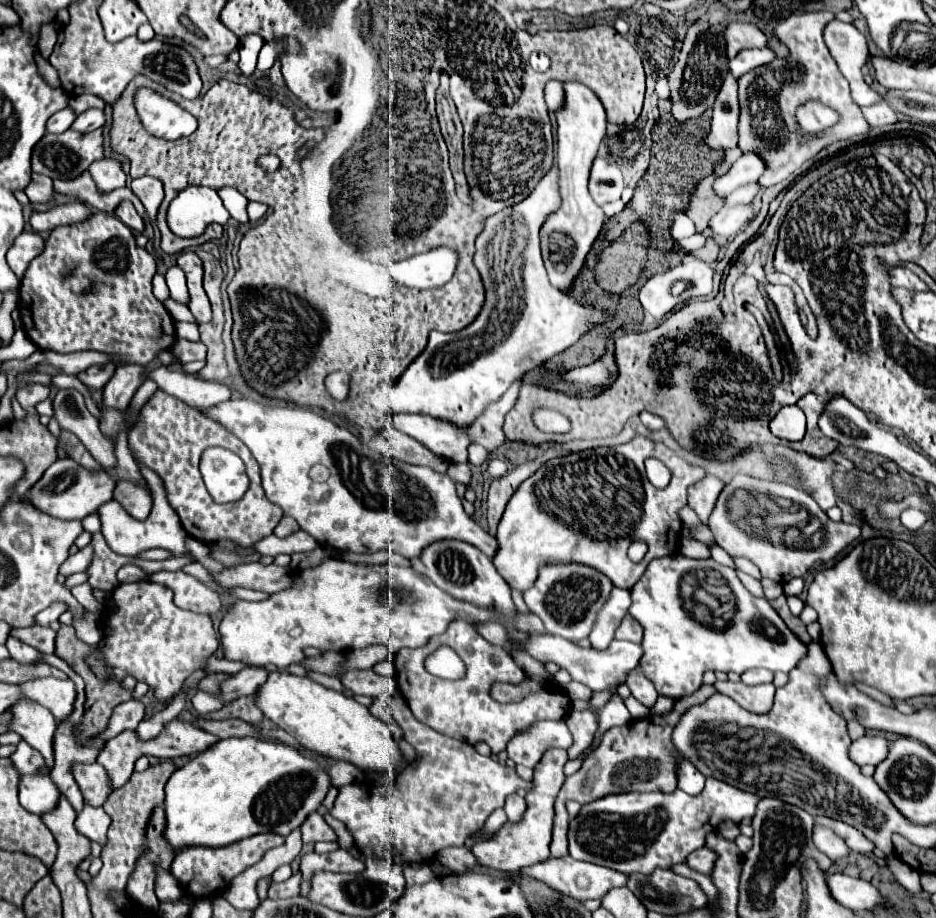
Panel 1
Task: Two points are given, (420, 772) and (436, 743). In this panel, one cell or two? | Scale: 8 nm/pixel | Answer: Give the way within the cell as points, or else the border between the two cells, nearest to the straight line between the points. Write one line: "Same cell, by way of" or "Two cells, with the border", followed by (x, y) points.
Same cell, by way of (432, 758)

